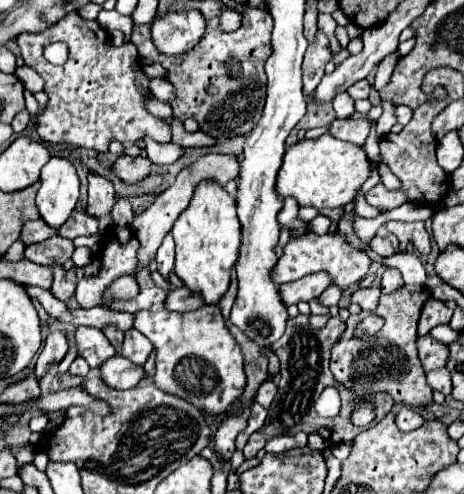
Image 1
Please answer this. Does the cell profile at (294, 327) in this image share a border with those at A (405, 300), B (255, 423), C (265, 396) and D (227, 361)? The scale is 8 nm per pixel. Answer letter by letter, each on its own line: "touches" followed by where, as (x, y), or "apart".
A: touches (334, 375)
B: touches (256, 431)
C: touches (274, 397)
D: apart

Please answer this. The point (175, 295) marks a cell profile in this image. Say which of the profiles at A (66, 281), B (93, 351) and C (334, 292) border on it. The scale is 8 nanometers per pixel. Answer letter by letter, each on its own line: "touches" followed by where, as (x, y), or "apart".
A: apart
B: apart
C: apart

